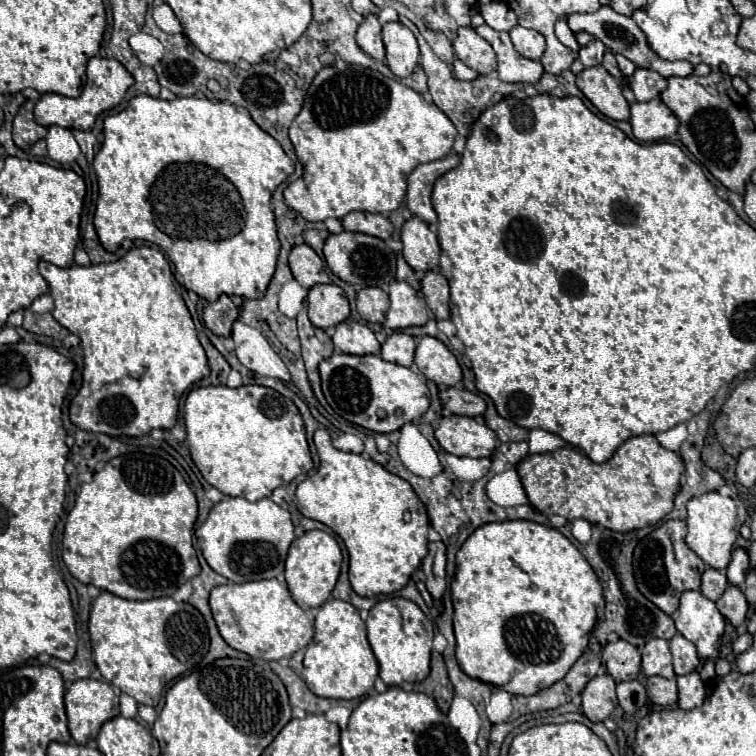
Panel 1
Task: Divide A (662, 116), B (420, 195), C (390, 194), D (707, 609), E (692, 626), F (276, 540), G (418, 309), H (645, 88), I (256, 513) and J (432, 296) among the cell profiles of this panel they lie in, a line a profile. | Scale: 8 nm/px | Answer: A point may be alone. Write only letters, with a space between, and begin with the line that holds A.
A
B
C
D E
F I
G
H
J

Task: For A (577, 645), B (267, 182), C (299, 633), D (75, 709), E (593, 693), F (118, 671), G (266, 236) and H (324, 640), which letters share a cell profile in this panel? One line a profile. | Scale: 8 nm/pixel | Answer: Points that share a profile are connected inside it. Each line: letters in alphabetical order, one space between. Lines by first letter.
A
B G
C
D
E
F
H

